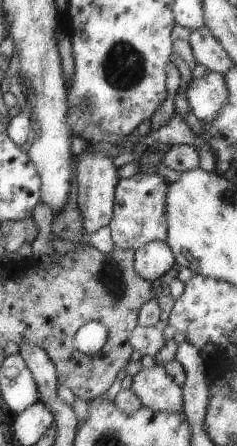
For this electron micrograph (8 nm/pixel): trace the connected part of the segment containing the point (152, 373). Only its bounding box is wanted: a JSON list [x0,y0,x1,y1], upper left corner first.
[131,365,183,411]

